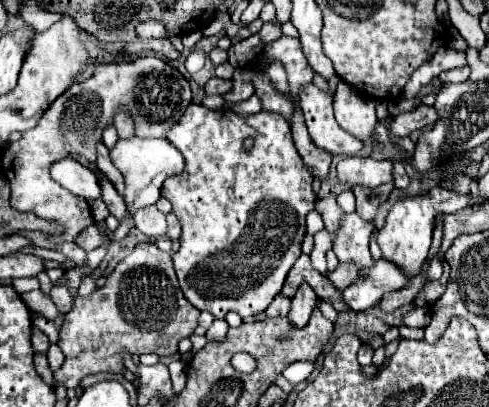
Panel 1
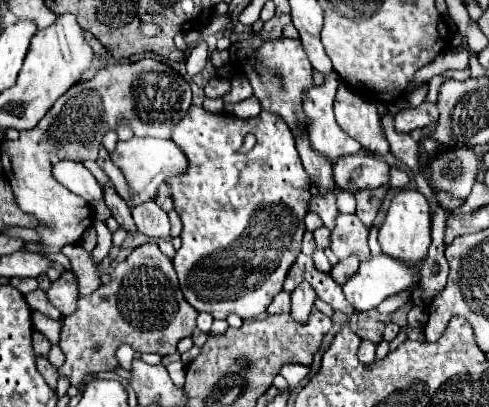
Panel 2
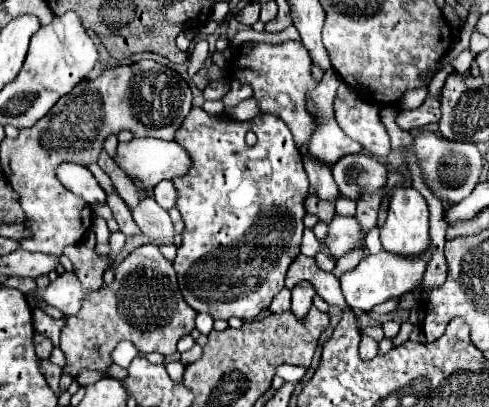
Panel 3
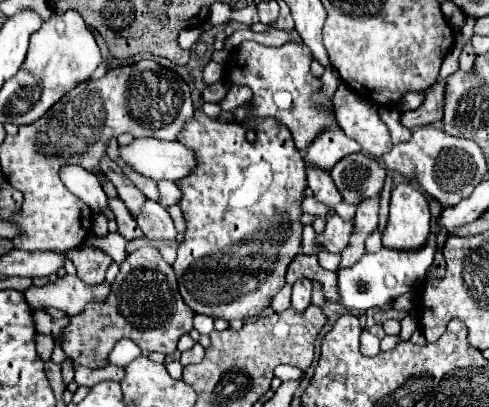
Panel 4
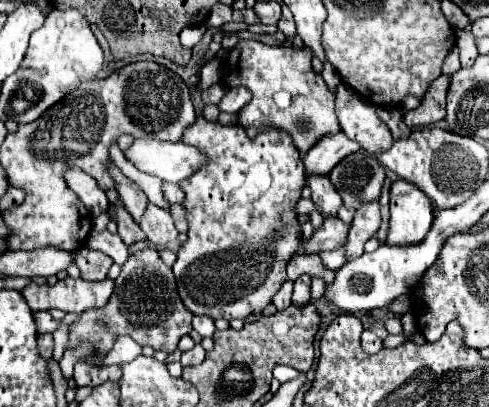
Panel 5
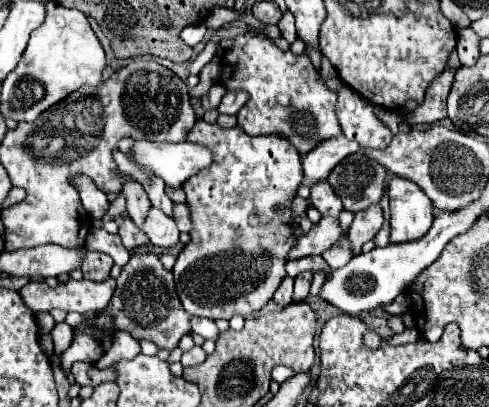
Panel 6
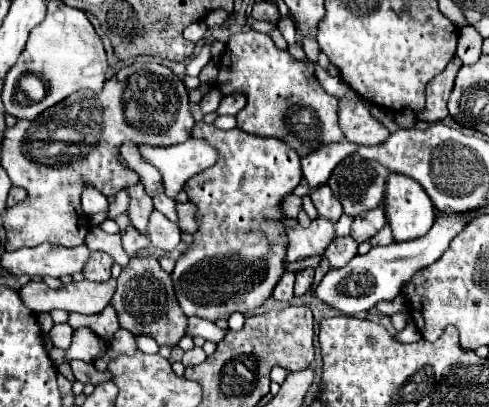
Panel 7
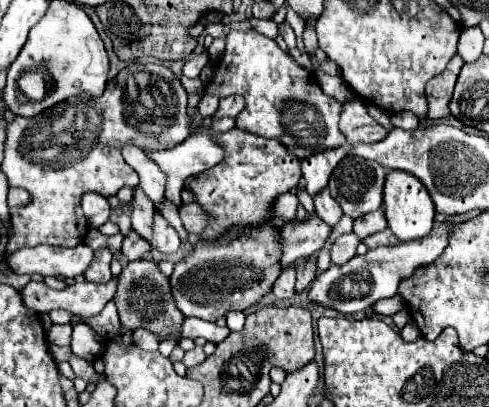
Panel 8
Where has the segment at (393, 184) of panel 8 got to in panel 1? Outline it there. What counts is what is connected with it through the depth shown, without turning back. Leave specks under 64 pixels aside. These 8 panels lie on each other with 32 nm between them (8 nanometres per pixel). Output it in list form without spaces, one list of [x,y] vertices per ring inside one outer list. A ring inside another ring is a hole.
[[[434,187],[430,190],[430,196],[428,194],[402,194],[402,198],[390,208],[388,212],[388,218],[386,218],[386,224],[378,230],[378,246],[382,250],[382,256],[388,256],[388,260],[396,260],[396,264],[400,264],[400,268],[408,268],[408,272],[420,272],[420,266],[422,262],[426,260],[428,256],[428,248],[430,248],[430,242],[432,242],[432,230],[434,230],[434,218],[441,213],[454,213],[464,206],[468,206],[468,200],[472,198],[472,194],[468,196],[452,196],[449,190]]]

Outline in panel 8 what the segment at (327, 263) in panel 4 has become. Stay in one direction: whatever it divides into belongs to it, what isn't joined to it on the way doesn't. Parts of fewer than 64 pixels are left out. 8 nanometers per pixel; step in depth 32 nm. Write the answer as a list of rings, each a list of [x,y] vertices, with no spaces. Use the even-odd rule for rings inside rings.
[[[354,233],[341,235],[331,247],[331,261],[335,264],[345,264],[356,255],[359,243],[360,240]]]

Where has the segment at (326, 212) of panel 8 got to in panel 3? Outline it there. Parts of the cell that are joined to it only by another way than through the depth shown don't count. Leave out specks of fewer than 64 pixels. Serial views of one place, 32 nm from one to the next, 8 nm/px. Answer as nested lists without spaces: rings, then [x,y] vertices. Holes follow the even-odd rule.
[[[302,148],[302,160],[304,160],[304,168],[310,180],[310,188],[316,192],[316,196],[320,200],[330,200],[336,202],[340,198],[340,192],[336,188],[336,182],[332,180],[332,170],[330,168],[320,168],[318,164],[312,164],[312,160],[306,158],[306,150]]]

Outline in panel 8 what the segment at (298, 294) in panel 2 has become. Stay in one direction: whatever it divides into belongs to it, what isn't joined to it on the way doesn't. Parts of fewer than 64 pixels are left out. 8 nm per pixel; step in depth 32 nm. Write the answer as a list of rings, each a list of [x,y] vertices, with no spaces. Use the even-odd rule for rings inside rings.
[[[306,256],[294,262],[298,280],[296,280],[296,292],[302,292],[308,288],[308,284],[316,278],[316,256]]]

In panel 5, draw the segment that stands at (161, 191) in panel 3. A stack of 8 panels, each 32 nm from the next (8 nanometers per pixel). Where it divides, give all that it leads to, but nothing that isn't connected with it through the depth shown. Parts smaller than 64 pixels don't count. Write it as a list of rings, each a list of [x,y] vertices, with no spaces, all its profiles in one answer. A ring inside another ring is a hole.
[[[164,182],[164,186],[162,186],[162,192],[164,192],[164,196],[166,196],[166,200],[170,202],[170,204],[176,204],[176,202],[184,202],[184,192],[176,186],[176,184],[168,184],[168,182]]]

